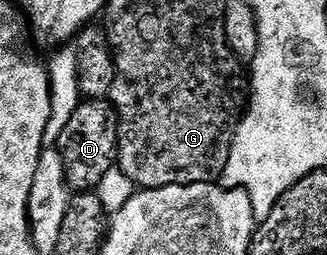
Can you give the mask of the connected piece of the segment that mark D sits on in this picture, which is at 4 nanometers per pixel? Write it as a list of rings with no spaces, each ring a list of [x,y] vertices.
[[[82,100],[78,109],[63,128],[56,148],[60,150],[63,167],[66,169],[66,183],[73,193],[92,193],[113,166],[117,165],[116,143],[119,141],[117,109],[113,102]]]

